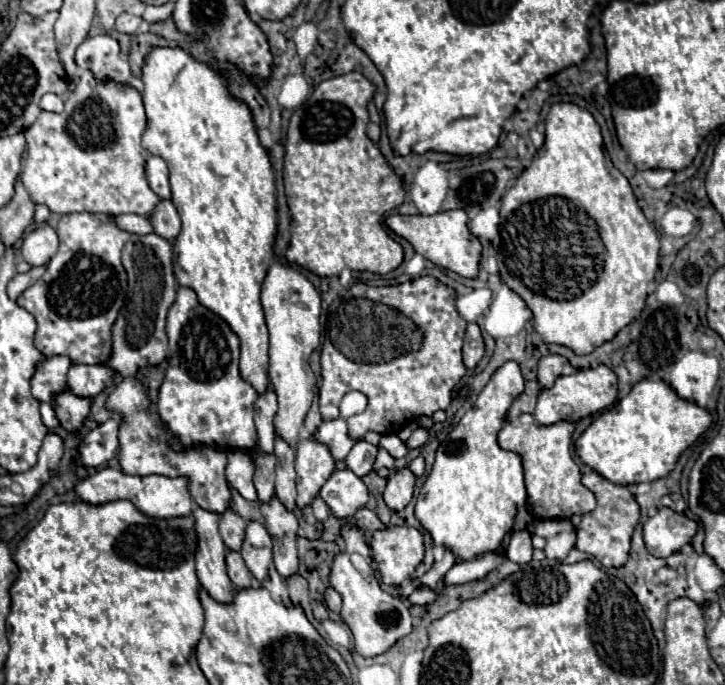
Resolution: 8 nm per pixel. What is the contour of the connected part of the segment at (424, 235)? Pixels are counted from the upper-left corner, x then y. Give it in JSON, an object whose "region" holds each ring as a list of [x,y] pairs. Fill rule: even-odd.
{"region":[[[451,209],[435,215],[391,215],[385,219],[385,225],[399,237],[407,239],[419,255],[433,261],[435,265],[461,277],[477,277],[481,243],[467,229],[467,213],[463,209]]]}

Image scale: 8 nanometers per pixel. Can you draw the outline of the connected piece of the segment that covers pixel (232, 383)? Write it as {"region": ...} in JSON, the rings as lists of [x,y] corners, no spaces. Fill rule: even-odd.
{"region":[[[179,287],[167,315],[169,367],[159,387],[157,413],[183,445],[215,445],[225,451],[249,451],[257,441],[253,403],[257,391],[239,373],[239,337],[213,311],[197,301],[197,293]]]}

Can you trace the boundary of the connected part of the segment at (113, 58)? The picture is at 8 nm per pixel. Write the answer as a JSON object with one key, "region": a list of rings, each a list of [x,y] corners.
{"region":[[[97,35],[85,39],[77,49],[79,69],[91,69],[99,79],[111,77],[119,83],[129,83],[131,69],[121,53],[119,43],[109,35]]]}

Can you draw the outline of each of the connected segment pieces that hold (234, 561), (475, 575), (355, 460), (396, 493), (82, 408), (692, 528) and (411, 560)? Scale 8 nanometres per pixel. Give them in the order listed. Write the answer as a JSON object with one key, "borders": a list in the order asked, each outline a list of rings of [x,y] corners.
{"borders":[[[[227,549],[225,563],[227,563],[227,575],[229,575],[231,583],[235,585],[235,589],[247,589],[247,587],[253,587],[251,571],[247,569],[247,565],[245,565],[245,561],[243,561],[243,557],[241,557],[239,551]]],[[[487,551],[483,557],[477,557],[473,561],[459,561],[447,571],[445,583],[447,585],[463,585],[463,583],[469,583],[475,579],[483,579],[489,571],[499,567],[503,563],[503,559],[505,559],[503,553]]],[[[357,441],[349,455],[345,457],[345,465],[359,477],[367,475],[373,469],[373,461],[377,455],[377,445],[371,445],[367,441]]],[[[403,467],[395,475],[391,475],[387,479],[387,487],[383,493],[387,507],[393,511],[403,509],[413,497],[413,487],[415,487],[415,475],[407,467]]],[[[67,387],[67,389],[53,395],[51,405],[57,413],[57,419],[61,421],[61,427],[67,429],[67,431],[75,431],[89,417],[91,399],[89,397],[79,397],[79,395],[71,393],[69,387]]],[[[661,507],[643,525],[645,547],[653,557],[669,557],[687,545],[697,531],[697,523],[683,513],[675,513],[669,507]]],[[[387,527],[373,533],[373,561],[385,585],[399,585],[423,561],[423,535],[413,527]]]]}

